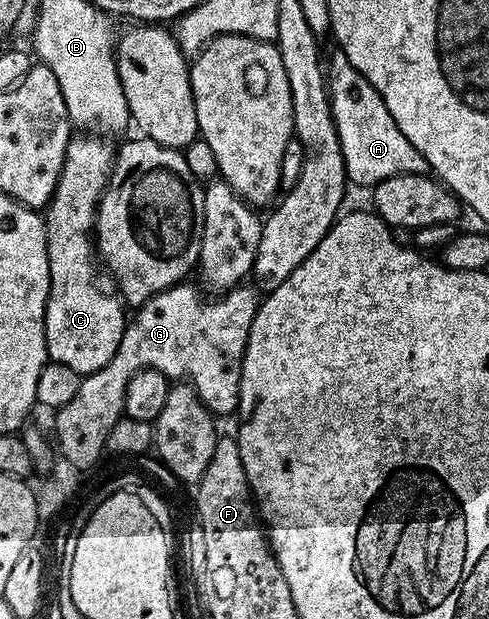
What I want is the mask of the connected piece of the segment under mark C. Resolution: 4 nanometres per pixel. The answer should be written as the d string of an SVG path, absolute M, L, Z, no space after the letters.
M73 136L69 139L59 184L43 217L49 257L49 299L45 305L45 339L49 357L59 364L67 364L67 368L75 368L75 372L84 376L99 372L99 368L103 368L103 364L107 364L111 356L115 356L119 348L119 340L123 340L123 332L127 325L127 310L116 293L108 294L101 287L101 278L97 275L98 263L95 261L97 205L101 202L101 193L109 185L109 173L113 171L115 150L112 145L109 147L105 143L108 141L98 140L93 136L81 137L85 138Z

